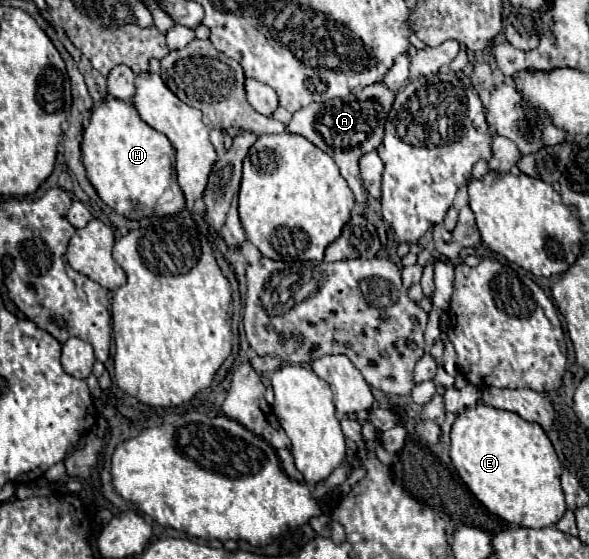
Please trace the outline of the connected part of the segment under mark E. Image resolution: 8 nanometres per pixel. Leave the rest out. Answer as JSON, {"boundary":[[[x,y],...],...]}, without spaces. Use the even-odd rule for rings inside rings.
{"boundary":[[[478,405],[474,409],[466,409],[458,413],[452,431],[450,431],[450,459],[468,485],[468,489],[478,497],[478,501],[494,515],[502,517],[508,523],[516,523],[520,527],[542,529],[548,525],[556,525],[566,511],[564,493],[560,487],[562,465],[560,459],[538,423],[524,421],[518,413],[502,411],[488,405]]]}

